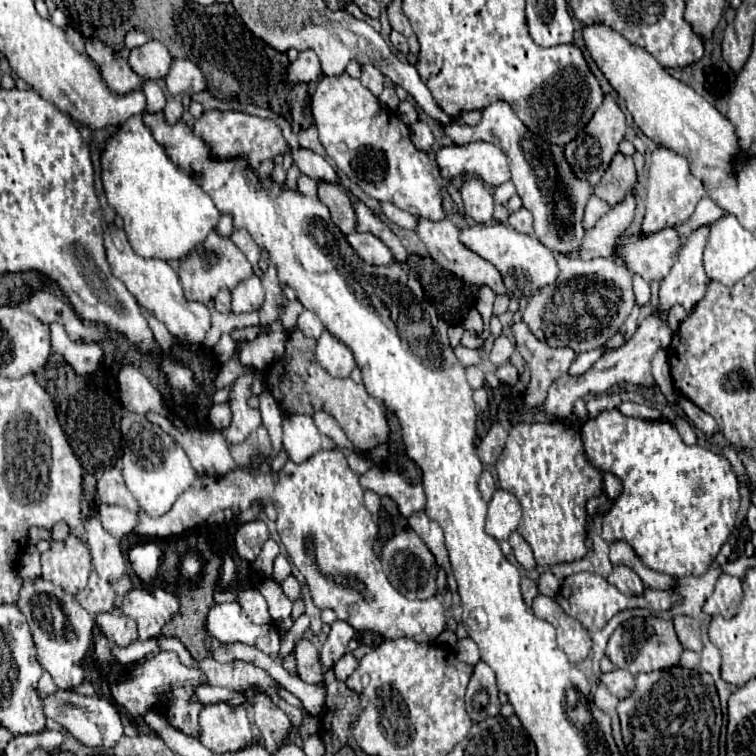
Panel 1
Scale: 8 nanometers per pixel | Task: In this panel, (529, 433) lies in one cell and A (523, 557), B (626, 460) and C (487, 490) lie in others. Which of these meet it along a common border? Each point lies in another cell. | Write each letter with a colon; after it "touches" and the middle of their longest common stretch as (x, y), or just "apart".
A: touches (529, 545)
B: touches (585, 452)
C: touches (495, 478)

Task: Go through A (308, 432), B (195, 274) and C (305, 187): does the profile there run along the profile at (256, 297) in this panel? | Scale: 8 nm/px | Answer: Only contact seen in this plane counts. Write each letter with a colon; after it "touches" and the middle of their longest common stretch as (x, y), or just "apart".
A: apart
B: touches (241, 282)
C: apart

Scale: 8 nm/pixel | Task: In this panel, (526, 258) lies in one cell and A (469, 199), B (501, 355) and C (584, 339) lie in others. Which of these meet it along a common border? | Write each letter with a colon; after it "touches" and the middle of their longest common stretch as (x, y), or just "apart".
A: touches (484, 223)
B: apart
C: touches (548, 283)

